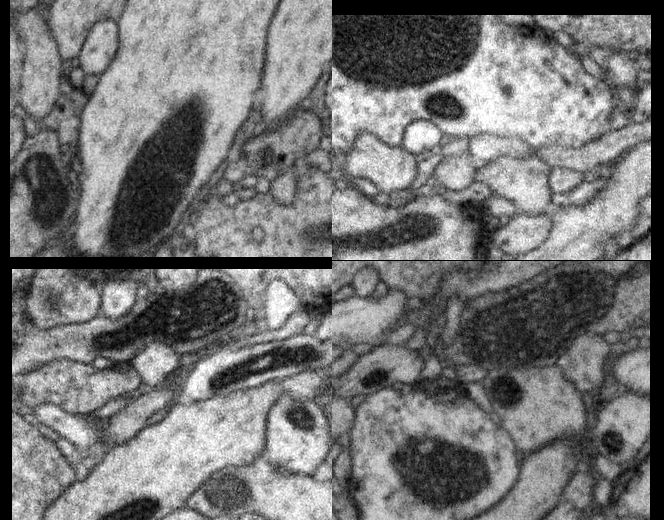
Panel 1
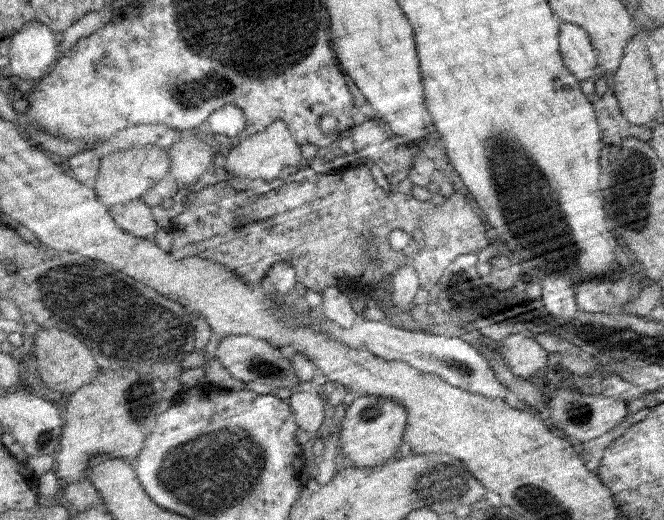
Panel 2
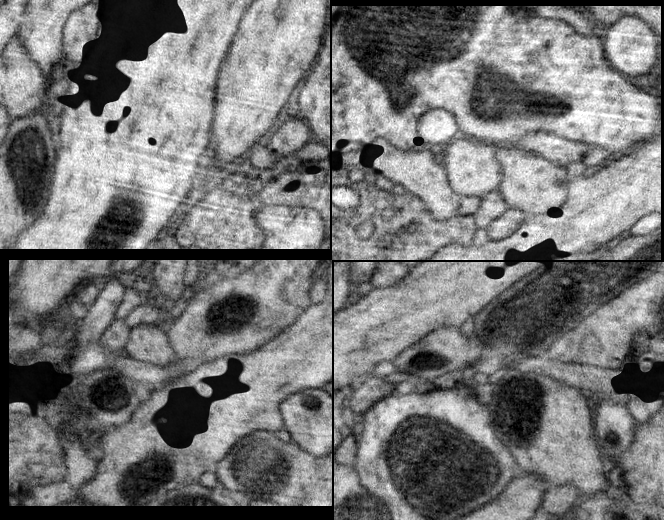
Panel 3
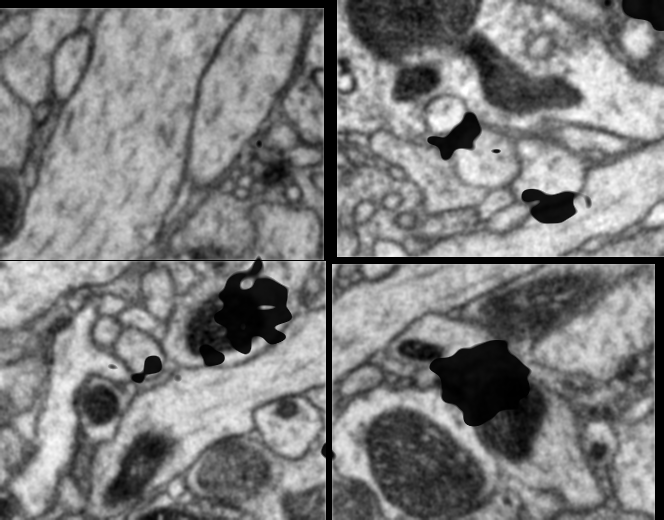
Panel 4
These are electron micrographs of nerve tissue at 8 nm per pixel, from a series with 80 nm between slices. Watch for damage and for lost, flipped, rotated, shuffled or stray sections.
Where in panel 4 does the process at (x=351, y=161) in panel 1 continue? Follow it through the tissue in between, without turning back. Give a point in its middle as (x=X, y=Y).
(x=434, y=175)

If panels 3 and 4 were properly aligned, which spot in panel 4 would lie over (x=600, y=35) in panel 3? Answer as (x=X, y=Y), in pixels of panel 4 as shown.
(x=610, y=28)

